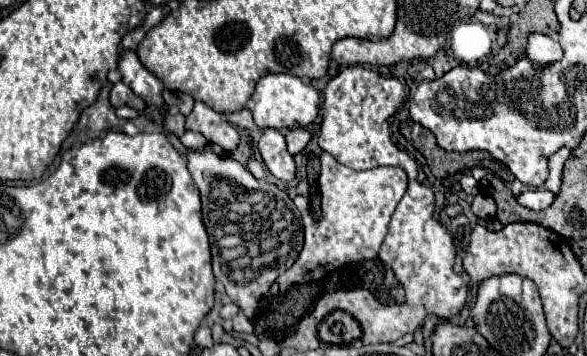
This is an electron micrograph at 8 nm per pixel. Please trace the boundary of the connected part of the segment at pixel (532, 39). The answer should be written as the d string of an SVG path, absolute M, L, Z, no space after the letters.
M531 33L527 43L527 57L533 61L535 67L545 67L549 63L555 63L563 57L561 47L549 47L549 37L541 33Z

